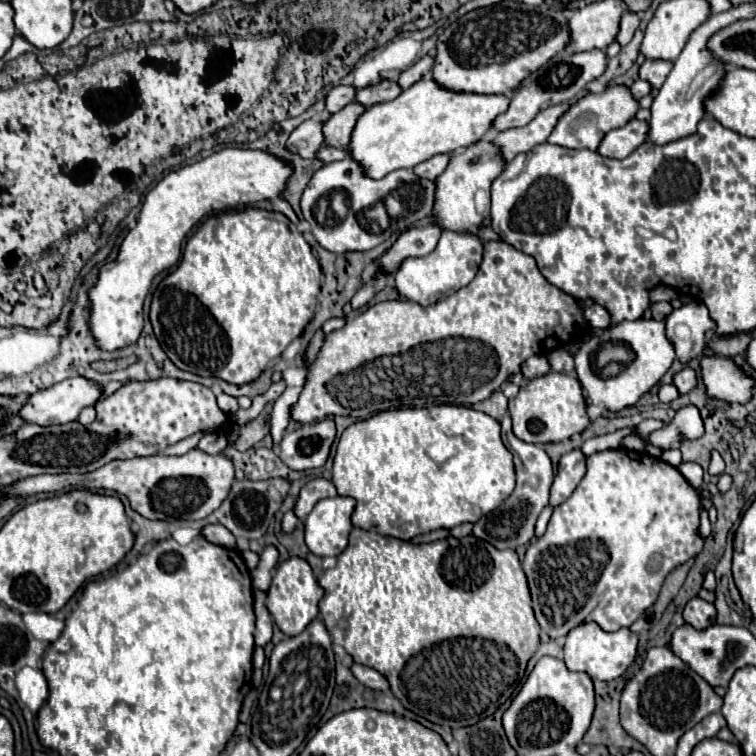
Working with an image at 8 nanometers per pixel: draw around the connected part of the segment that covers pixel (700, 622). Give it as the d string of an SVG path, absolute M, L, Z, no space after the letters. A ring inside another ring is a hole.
M692 598L684 608L684 620L696 630L706 630L716 624L716 606L702 598Z

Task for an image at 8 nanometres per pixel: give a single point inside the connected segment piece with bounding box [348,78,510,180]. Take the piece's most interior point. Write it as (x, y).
(425, 120)

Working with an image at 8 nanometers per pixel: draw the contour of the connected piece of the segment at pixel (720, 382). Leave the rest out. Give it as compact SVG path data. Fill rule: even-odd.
M704 352L700 366L708 396L746 404L754 394L754 380L750 380L730 358Z

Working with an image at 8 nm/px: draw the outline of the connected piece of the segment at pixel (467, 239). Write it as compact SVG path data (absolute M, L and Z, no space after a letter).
M442 230L440 242L434 252L420 258L418 256L408 258L404 260L404 264L400 264L394 276L394 286L404 298L418 302L420 306L430 306L454 294L454 290L466 286L476 276L480 268L480 260L482 260L482 240L478 236L470 232L458 234L452 230Z

